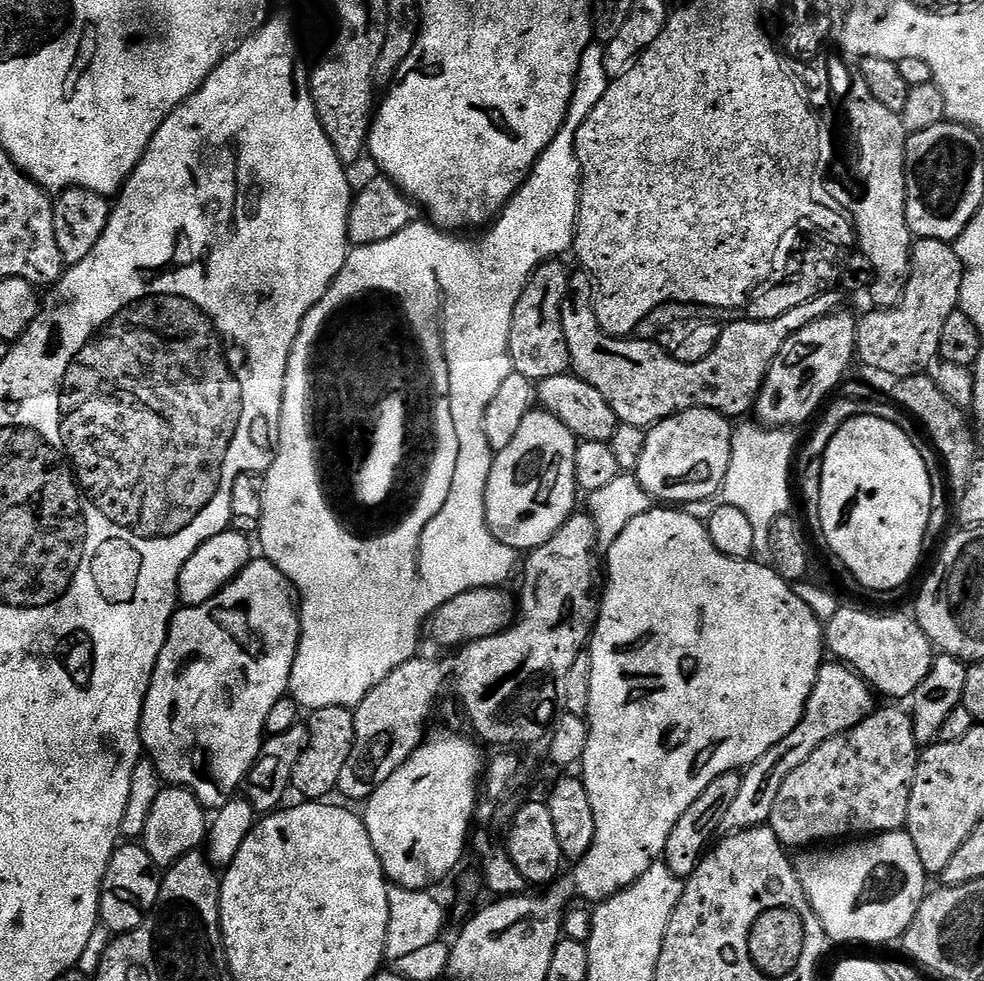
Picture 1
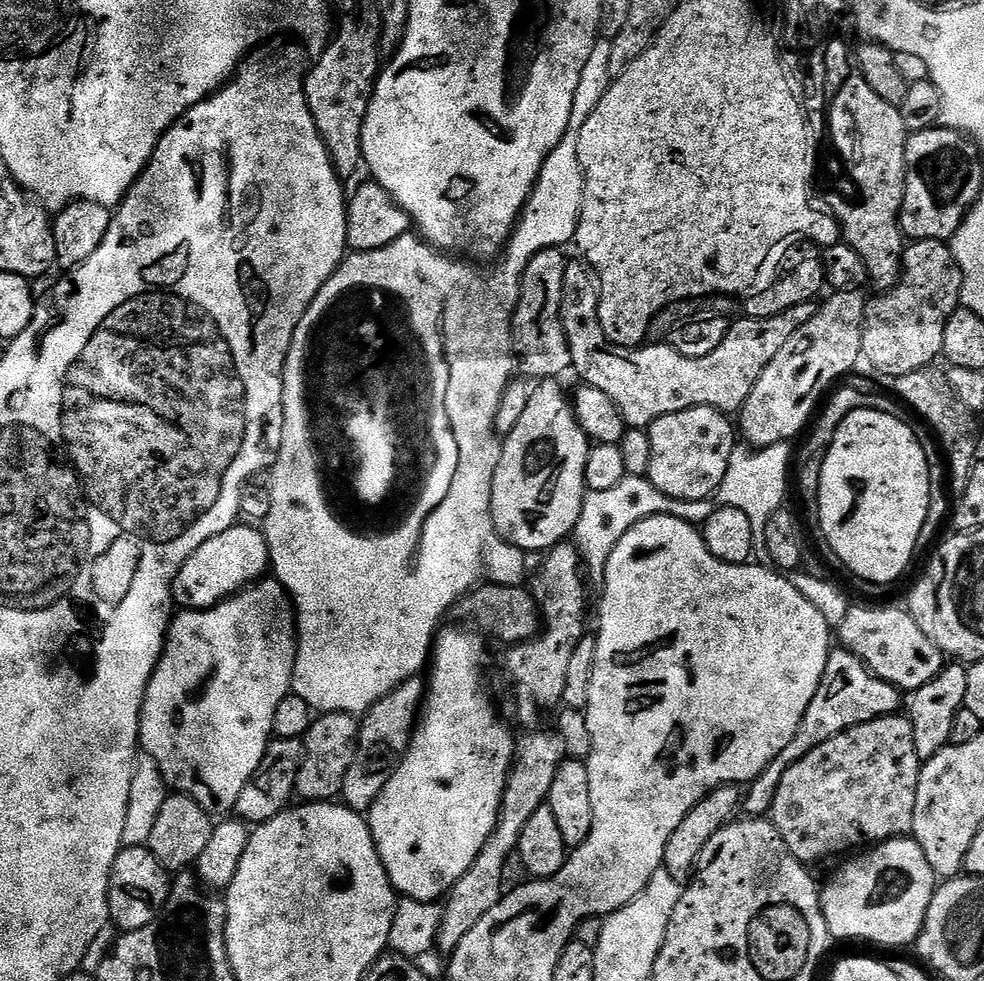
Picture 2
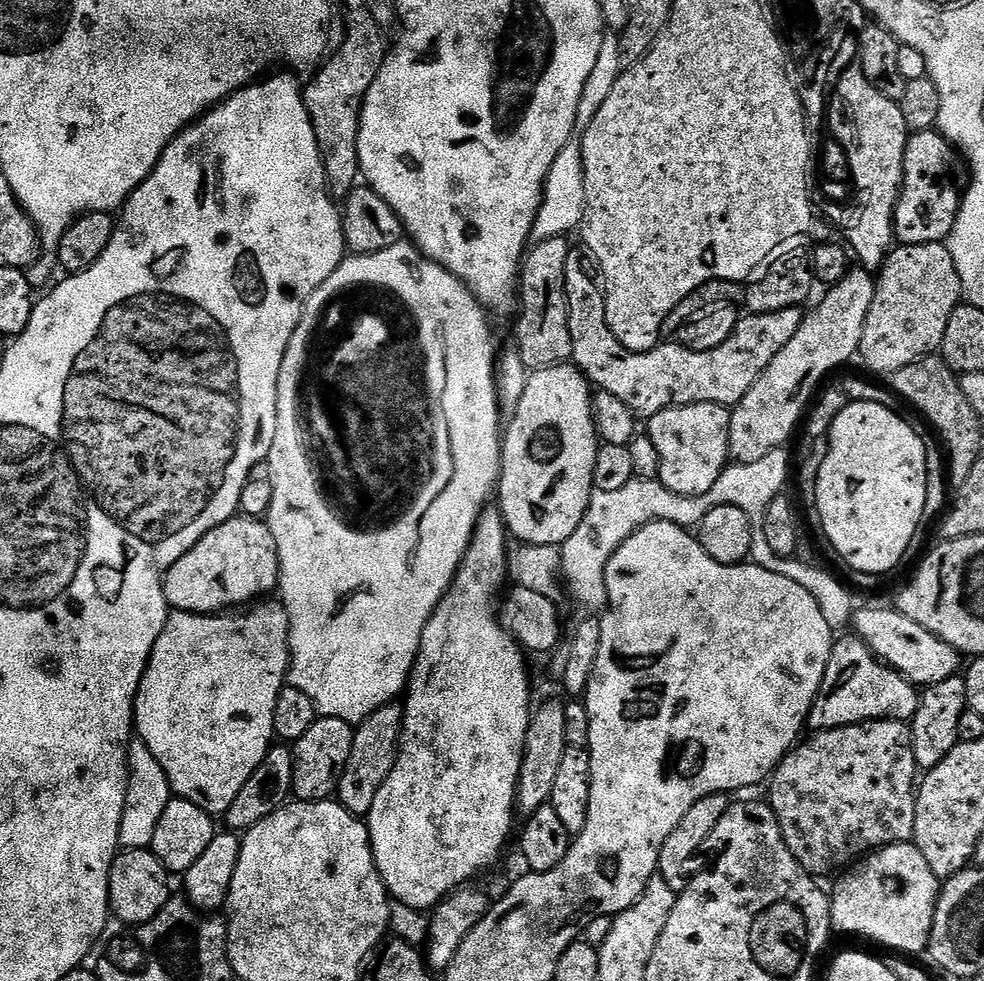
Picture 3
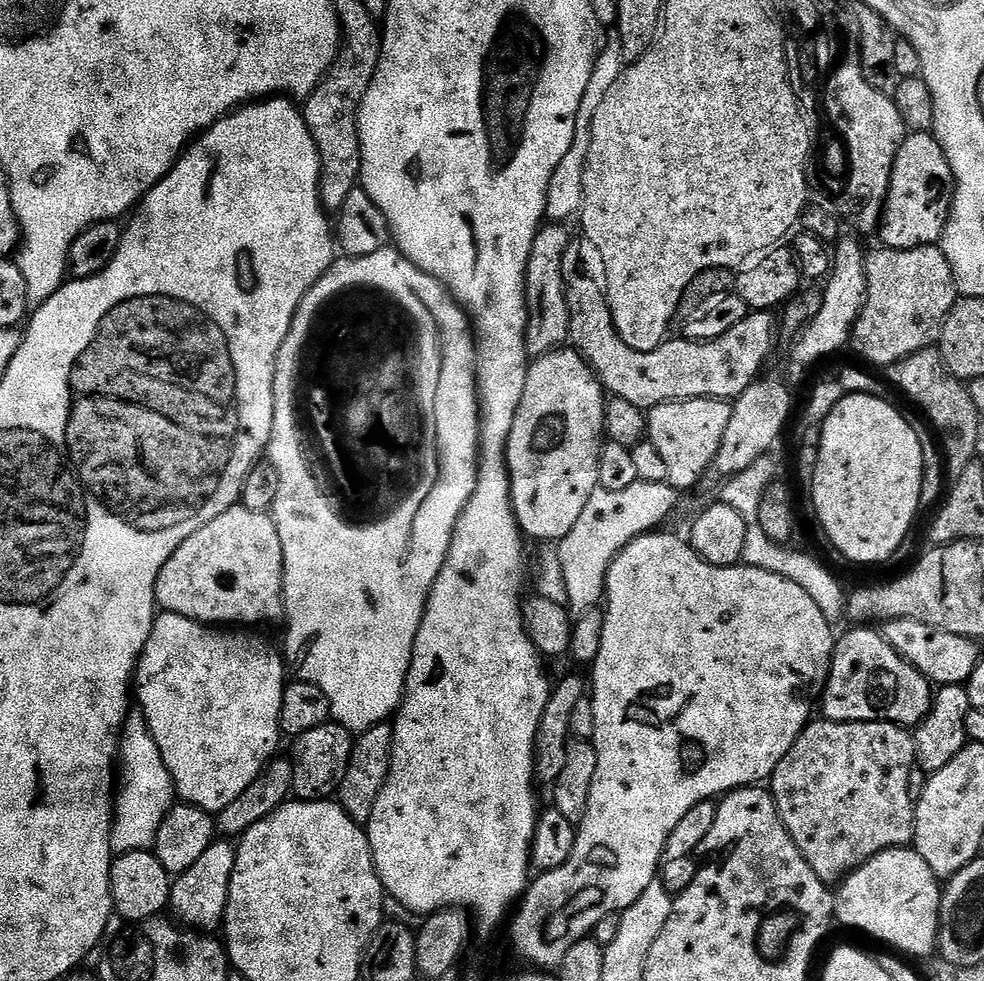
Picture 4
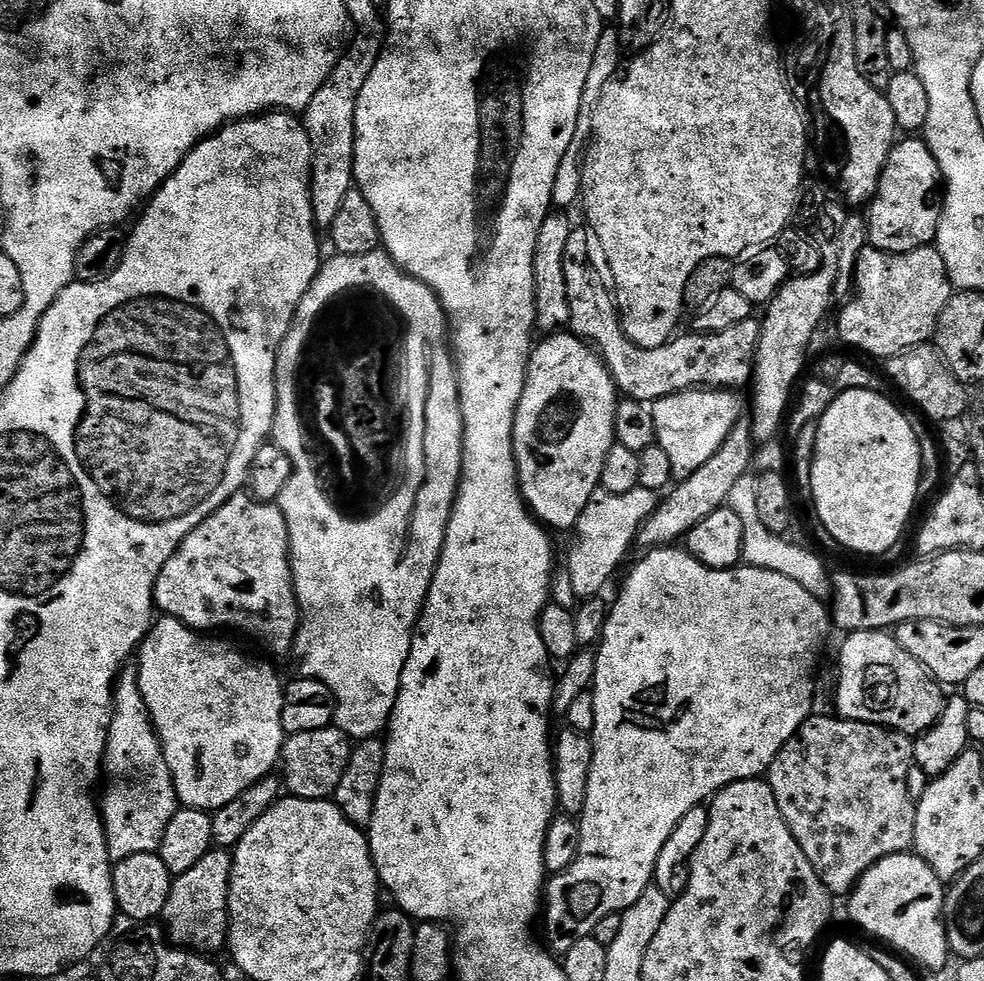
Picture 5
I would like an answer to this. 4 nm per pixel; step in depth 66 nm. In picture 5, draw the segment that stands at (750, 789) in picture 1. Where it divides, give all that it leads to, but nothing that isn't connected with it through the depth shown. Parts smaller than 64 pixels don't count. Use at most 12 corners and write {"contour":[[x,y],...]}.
{"contour":[[887,631],[843,637],[843,719],[917,737],[946,692]]}

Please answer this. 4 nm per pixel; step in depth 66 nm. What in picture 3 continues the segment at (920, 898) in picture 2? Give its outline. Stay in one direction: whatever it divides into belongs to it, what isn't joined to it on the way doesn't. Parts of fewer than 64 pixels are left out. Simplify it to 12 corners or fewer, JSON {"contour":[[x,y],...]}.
{"contour":[[911,842],[830,892],[833,929],[928,946],[942,884]]}

